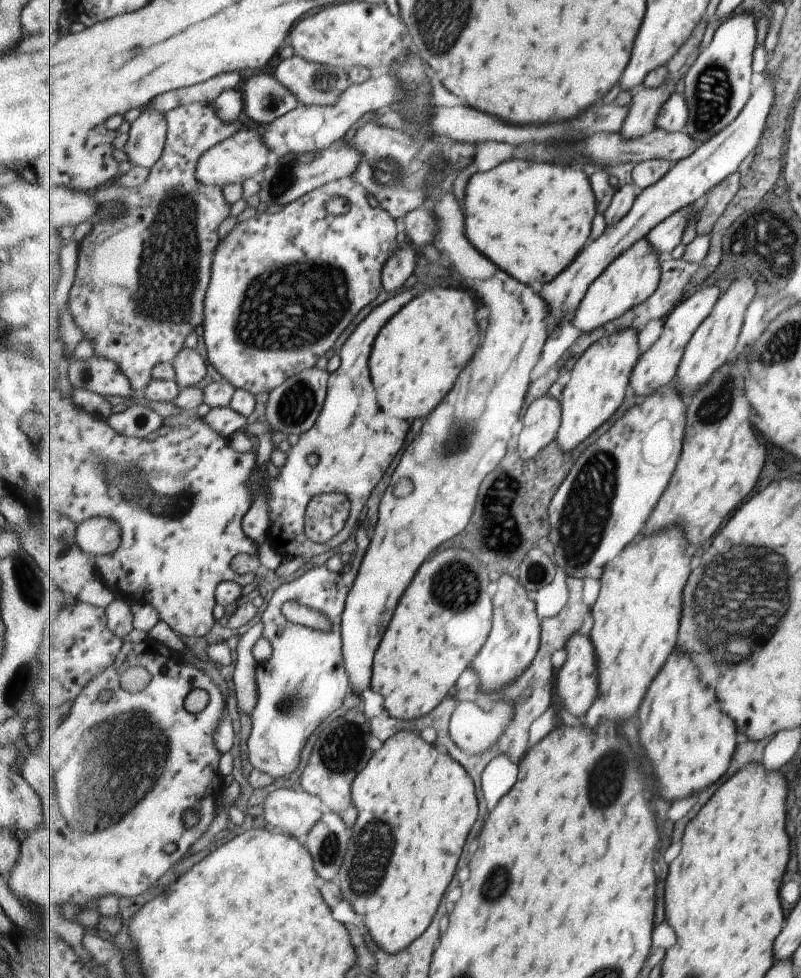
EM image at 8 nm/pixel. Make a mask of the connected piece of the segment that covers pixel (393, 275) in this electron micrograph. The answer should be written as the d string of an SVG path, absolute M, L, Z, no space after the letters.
M404 238L400 247L387 260L382 274L383 288L386 292L399 290L413 274L418 256L411 244L411 241Z

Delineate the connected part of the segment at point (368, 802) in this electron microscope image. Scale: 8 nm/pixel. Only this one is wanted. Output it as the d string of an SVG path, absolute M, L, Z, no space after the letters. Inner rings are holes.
M399 731L374 753L373 760L358 774L352 786L353 802L359 810L359 826L353 827L351 850L347 852L347 862L339 872L341 890L344 898L355 906L353 910L364 915L365 926L376 944L390 953L406 949L431 926L445 892L455 878L465 842L479 818L480 804L473 778L443 750L425 742L415 731ZM393 850L395 870L389 868Z

